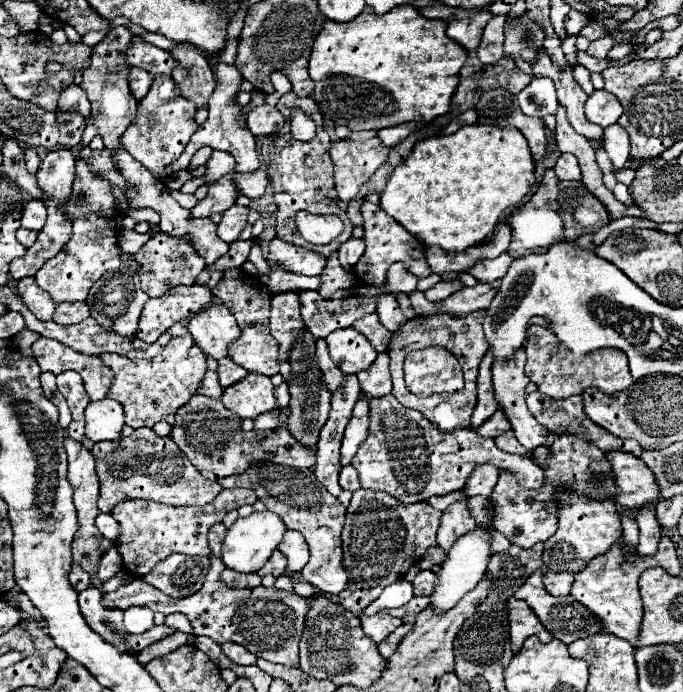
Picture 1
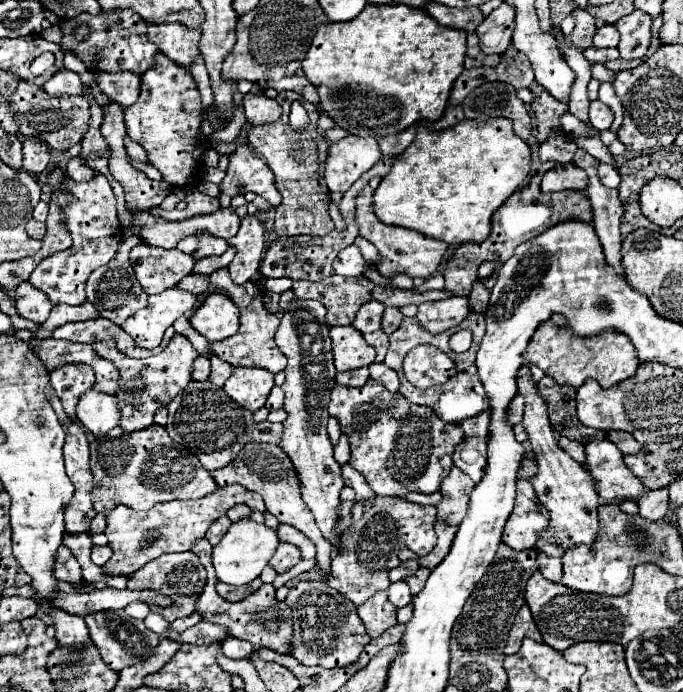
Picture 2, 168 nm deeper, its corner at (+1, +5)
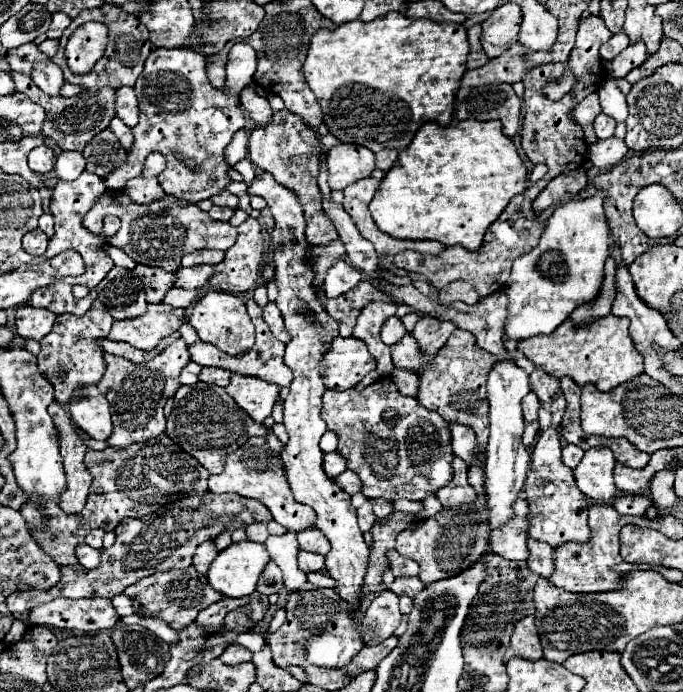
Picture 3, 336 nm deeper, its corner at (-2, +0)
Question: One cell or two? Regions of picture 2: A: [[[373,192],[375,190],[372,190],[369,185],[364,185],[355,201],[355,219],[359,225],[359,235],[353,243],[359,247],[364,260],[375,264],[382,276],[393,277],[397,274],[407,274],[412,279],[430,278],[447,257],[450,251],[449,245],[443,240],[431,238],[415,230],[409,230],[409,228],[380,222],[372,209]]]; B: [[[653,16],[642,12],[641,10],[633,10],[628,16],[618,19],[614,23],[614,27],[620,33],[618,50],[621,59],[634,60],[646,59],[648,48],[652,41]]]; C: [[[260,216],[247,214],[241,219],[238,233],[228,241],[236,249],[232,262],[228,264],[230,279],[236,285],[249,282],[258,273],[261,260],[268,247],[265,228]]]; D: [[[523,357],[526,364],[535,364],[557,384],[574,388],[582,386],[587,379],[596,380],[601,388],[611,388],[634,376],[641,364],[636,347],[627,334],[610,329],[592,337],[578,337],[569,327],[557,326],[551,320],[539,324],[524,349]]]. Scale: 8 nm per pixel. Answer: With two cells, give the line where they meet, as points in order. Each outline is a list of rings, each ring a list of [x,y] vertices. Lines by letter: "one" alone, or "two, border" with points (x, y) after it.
A: two, border (359, 235), (377, 249), (380, 258), (374, 263)
B: one
C: one
D: one

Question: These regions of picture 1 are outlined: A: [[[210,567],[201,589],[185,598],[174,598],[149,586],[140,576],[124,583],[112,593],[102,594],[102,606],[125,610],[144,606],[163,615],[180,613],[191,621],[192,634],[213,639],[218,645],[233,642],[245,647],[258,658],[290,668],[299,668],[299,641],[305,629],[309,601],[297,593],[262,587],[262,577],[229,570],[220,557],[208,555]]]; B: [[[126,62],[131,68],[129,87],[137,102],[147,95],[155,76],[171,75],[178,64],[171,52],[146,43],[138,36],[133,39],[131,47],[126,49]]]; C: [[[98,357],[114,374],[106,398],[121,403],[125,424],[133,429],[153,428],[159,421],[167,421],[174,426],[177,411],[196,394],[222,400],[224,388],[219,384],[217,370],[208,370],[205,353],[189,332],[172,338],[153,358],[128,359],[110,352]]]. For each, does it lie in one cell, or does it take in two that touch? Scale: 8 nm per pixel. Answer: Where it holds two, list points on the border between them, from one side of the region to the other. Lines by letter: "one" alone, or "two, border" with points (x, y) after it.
A: two, border (226, 568), (219, 575), (230, 586), (234, 588), (261, 586)
B: two, border (131, 68), (133, 66), (140, 67), (154, 76)
C: two, border (208, 370), (198, 385), (198, 393)

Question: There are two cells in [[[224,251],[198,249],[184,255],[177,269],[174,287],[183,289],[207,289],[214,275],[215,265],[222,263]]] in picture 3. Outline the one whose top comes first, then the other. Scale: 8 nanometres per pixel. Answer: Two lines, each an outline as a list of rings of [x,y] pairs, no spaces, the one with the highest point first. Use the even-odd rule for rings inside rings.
[[[198,249],[188,255],[184,255],[181,260],[181,266],[186,268],[201,264],[210,264],[215,266],[222,263],[224,257],[224,251],[218,251],[216,249]]]
[[[210,264],[194,265],[177,269],[174,287],[183,289],[207,289],[210,279],[214,275],[215,267]]]

